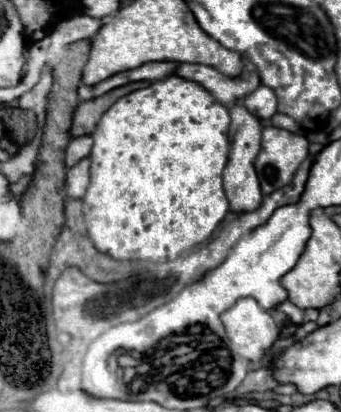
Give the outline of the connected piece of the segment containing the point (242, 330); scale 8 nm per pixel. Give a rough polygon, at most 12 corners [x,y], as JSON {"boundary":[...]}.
{"boundary":[[251,297],[221,315],[235,365],[247,373],[267,365],[281,329]]}

